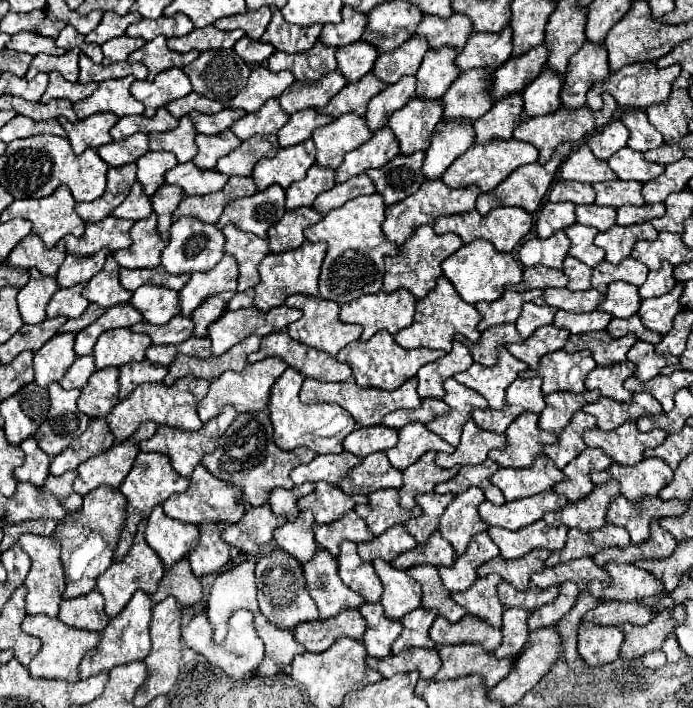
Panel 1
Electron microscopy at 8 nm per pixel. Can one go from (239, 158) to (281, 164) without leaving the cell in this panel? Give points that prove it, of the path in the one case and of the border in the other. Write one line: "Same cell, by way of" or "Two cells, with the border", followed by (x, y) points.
Two cells, with the border (251, 176), (252, 171), (256, 166), (256, 163), (258, 163), (260, 159), (275, 157), (276, 153), (281, 148)

